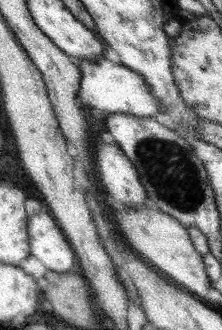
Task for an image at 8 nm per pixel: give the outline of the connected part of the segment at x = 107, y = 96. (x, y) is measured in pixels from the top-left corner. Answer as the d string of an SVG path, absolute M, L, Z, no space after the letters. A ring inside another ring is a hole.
M101 56L96 60L76 60L82 72L81 87L78 98L85 108L99 109L103 116L114 113L126 113L137 117L153 118L164 111L163 105L157 101L147 81L135 70L110 58Z

